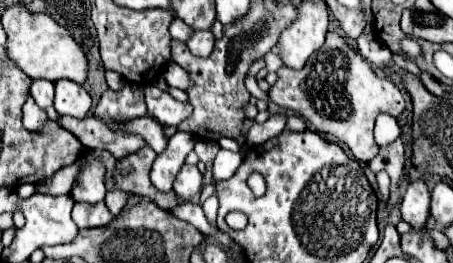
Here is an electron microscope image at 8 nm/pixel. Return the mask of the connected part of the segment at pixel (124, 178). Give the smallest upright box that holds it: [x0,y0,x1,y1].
[115,144,178,210]

